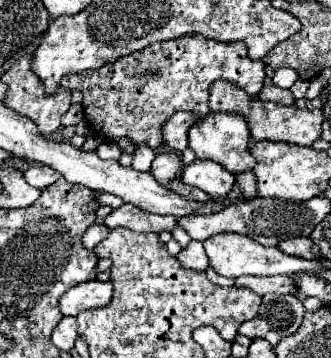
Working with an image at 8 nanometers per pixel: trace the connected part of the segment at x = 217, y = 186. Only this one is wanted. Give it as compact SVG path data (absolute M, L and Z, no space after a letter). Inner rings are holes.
M195 160L183 168L181 182L195 186L213 198L221 198L231 192L235 176L213 160Z

